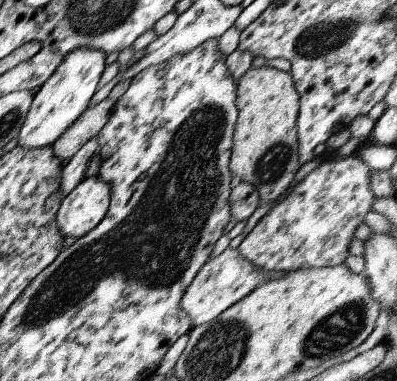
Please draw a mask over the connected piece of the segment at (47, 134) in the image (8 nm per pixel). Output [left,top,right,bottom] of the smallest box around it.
[18,47,106,148]

